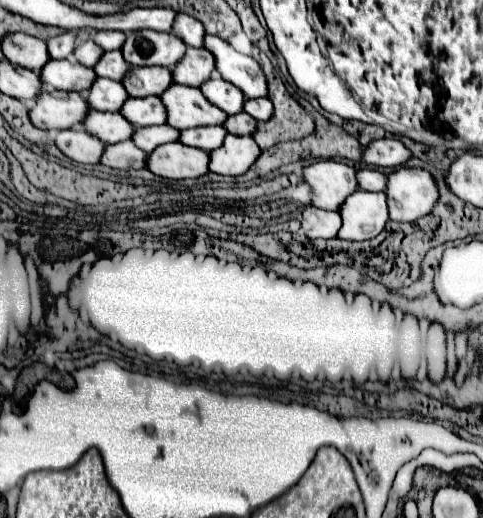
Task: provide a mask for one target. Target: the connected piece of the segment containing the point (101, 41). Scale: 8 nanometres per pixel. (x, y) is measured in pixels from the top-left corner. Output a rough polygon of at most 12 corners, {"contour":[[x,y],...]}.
{"contour":[[115,30],[93,32],[91,40],[103,50],[117,50],[125,40]]}

